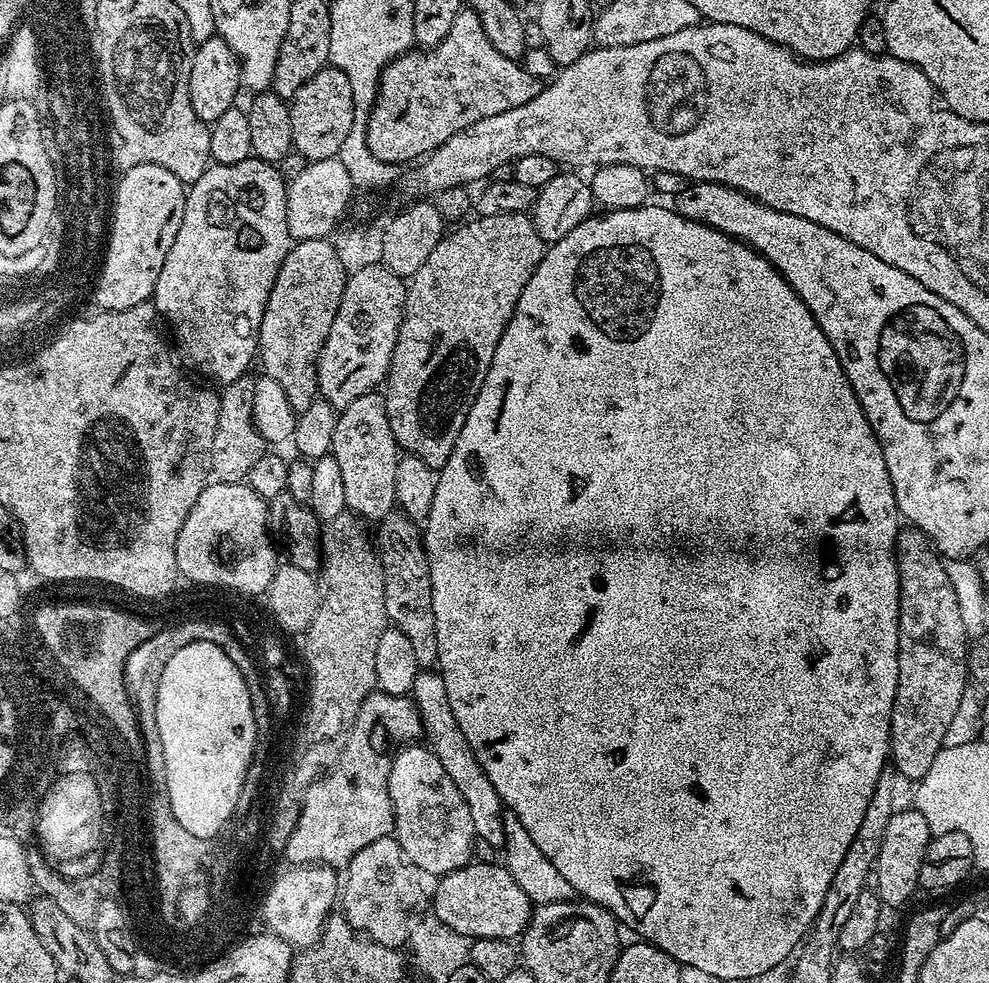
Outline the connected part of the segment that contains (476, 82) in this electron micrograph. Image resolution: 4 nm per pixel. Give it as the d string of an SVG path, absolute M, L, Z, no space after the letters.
M464 6L454 18L450 34L446 34L442 42L427 50L409 50L401 56L395 56L380 71L376 100L368 111L366 142L374 158L385 163L398 166L398 163L406 160L416 162L442 146L442 142L449 140L456 132L466 130L466 126L474 126L474 122L482 122L484 118L514 110L530 102L540 93L541 87L541 80L526 74L523 63L506 58L494 48L493 42L490 42L482 28L478 14L472 8Z

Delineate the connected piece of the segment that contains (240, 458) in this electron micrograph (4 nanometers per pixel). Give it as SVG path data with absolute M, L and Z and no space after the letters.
M245 378L233 384L223 385L219 393L218 430L214 430L214 450L210 454L210 476L218 484L238 484L249 479L254 464L269 451L270 445L264 440L252 421L253 381Z

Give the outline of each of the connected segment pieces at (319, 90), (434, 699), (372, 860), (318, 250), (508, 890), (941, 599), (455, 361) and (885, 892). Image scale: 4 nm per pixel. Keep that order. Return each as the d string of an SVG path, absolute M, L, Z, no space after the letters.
M331 66L320 68L291 96L288 110L295 151L308 162L339 157L342 142L346 142L354 122L354 94L350 90L350 78Z
M421 669L415 676L411 695L420 712L421 725L425 735L430 741L437 758L442 762L443 769L450 774L451 780L458 786L463 800L470 808L470 818L474 821L474 828L479 839L489 842L498 849L503 849L505 844L505 824L503 800L493 783L482 770L475 752L470 748L468 740L457 722L456 716L450 710L449 698L446 696L445 680L439 671L433 669Z
M383 836L378 842L370 842L370 846L362 846L362 850L354 854L346 875L348 877L342 880L342 914L350 926L375 944L403 949L409 943L422 910L430 904L430 899L422 892L423 872L410 862L410 854L402 850L395 838Z
M328 238L293 243L274 278L270 298L262 314L258 360L259 363L264 363L263 375L274 378L274 382L278 382L282 390L286 390L286 398L290 398L290 406L297 413L306 410L306 406L310 406L310 402L318 398L316 364L320 361L326 334L330 334L330 326L334 326L334 314L338 314L338 306L342 302L345 279L346 273L339 261L339 254L333 241Z
M470 862L464 868L447 872L439 879L440 885L432 900L435 914L446 926L464 936L515 941L523 937L532 922L532 900L526 890L514 882L507 867Z
M911 526L901 527L900 533L896 536L896 569L898 570L898 582L900 583L898 686L896 687L894 702L892 703L892 721L890 722L888 739L890 741L891 763L895 764L901 777L905 781L912 780L911 782L919 782L926 774L926 770L930 770L930 766L934 766L934 758L938 758L941 748L944 747L946 730L950 727L950 722L954 719L954 714L958 714L958 702L962 702L964 693L969 691L970 688L970 677L967 666L970 633L966 630L966 626L962 626L962 610L958 610L958 594L954 594L954 586L950 586L950 577L947 576L944 566L945 561L942 559L941 553L937 552L936 545L932 543L931 538L921 528L913 528Z
M523 212L476 216L472 218L469 224L466 223L453 227L451 231L443 235L434 250L431 251L426 262L407 281L404 293L404 317L400 323L394 354L388 367L386 387L382 392L386 402L386 414L390 418L390 430L394 430L394 438L397 445L405 453L422 458L422 462L426 462L426 466L437 470L448 461L450 450L454 450L454 442L458 442L458 434L462 434L462 426L466 422L466 414L470 414L470 406L474 406L474 398L478 398L478 394L482 390L482 382L486 378L486 370L490 370L490 362L494 362L494 350L498 350L498 342L518 306L518 298L522 298L522 290L526 290L526 282L530 282L534 270L538 270L538 262L542 262L546 251L546 243L539 236L538 230L532 225L531 215Z
M914 806L896 810L886 829L886 838L882 841L881 852L874 867L874 885L881 901L892 908L900 908L920 888L920 871L928 842L933 837L926 818Z

